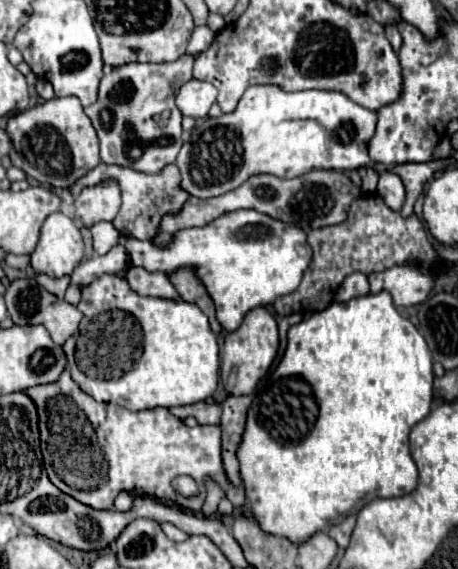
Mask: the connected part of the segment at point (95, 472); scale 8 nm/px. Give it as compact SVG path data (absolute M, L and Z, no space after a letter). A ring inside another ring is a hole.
M64 369L56 383L30 387L26 393L30 393L38 405L46 473L60 491L76 501L104 511L114 507L118 493L128 491L136 497L154 497L158 501L170 501L184 511L200 513L206 499L204 477L210 477L224 489L236 509L242 507L244 491L234 489L230 481L226 481L226 473L222 473L218 425L188 427L162 407L134 413L114 403L98 403L80 389L68 369ZM178 475L194 477L200 495L192 499L180 497L170 487L170 481Z

